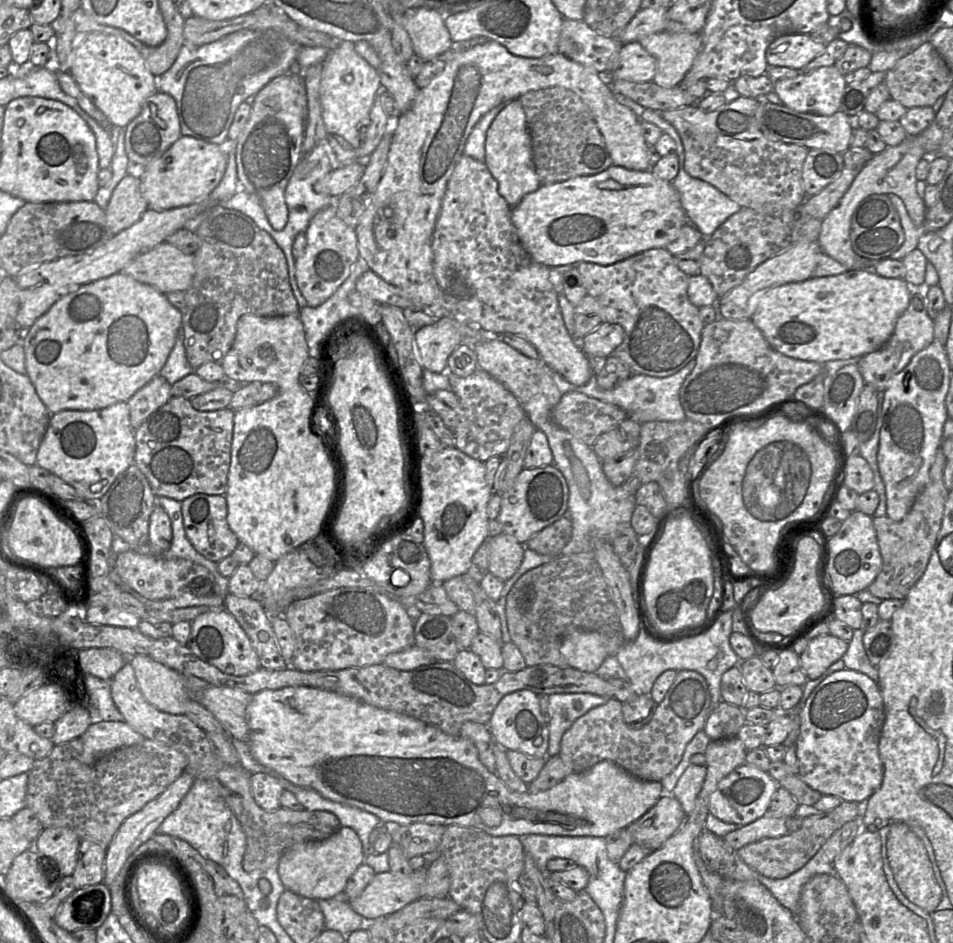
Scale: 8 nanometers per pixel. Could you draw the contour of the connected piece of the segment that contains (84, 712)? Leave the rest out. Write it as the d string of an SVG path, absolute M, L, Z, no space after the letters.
M69 707L54 725L55 733L51 738L54 745L69 742L80 738L91 725L90 712L88 708Z

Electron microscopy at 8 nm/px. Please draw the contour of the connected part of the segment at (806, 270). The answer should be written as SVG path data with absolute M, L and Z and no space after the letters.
M818 242L799 243L767 259L749 273L746 278L727 294L719 298L720 313L726 319L751 319L755 311L755 299L767 289L791 282L801 282L813 277L820 251Z

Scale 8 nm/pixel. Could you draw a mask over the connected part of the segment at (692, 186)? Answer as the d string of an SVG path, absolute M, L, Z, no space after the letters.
M644 109L640 120L657 125L675 141L676 154L679 159L679 171L676 178L672 181L672 185L680 195L682 206L688 216L688 221L701 232L703 237L710 237L730 216L737 213L742 207L710 183L694 178L686 172L684 168L685 151L681 137L675 127L665 120L660 112L663 111Z

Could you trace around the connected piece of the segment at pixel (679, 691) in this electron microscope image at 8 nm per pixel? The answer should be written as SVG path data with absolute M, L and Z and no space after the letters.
M693 670L677 671L677 676L664 699L656 705L653 717L639 729L631 729L625 723L622 714L622 702L615 698L609 698L607 703L590 709L586 714L578 718L563 734L559 756L567 768L567 775L582 773L601 761L609 760L640 780L661 781L679 764L687 744L694 735L703 730L711 713L710 703L711 694L706 679Z

